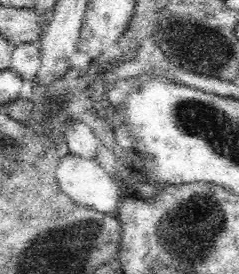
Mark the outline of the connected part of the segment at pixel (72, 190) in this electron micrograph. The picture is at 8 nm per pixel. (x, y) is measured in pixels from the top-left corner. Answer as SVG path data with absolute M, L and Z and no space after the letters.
M69 153L60 158L55 171L55 179L61 191L76 205L95 209L103 214L116 213L124 196L121 184L116 181L116 177L108 174L94 159L80 155Z

